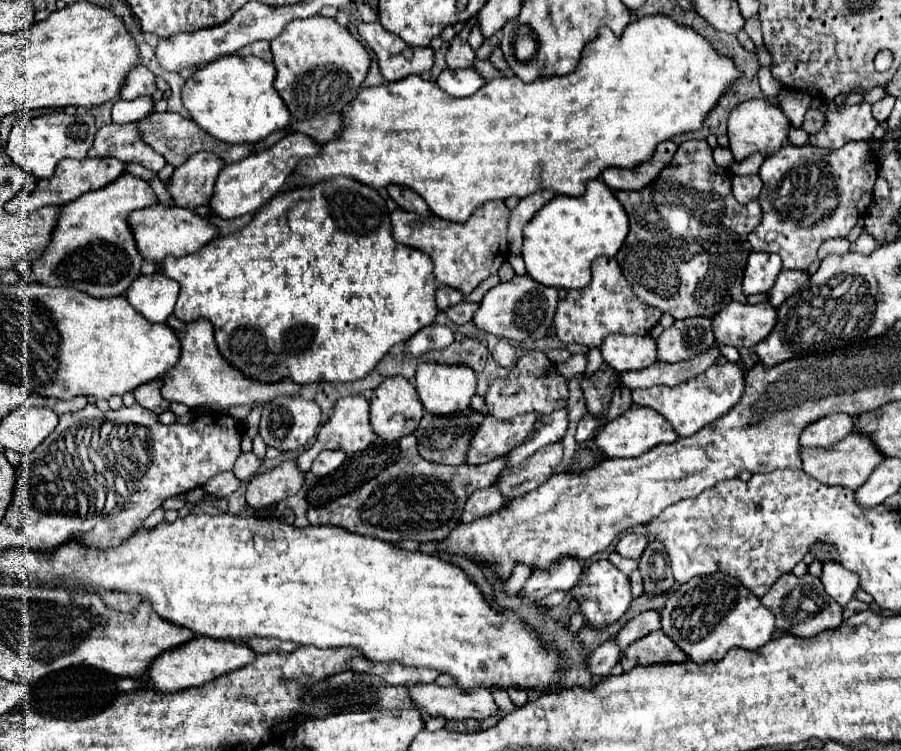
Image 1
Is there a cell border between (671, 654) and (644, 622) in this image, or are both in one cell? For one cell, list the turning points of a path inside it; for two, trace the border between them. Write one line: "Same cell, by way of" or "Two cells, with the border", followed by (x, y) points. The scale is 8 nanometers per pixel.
Two cells, with the border (622, 650), (625, 650), (631, 643), (646, 637), (649, 633), (662, 630)

